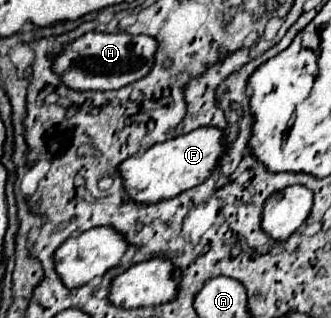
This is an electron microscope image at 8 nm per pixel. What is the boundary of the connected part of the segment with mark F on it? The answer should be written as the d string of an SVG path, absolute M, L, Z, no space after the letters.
M199 127L185 135L157 143L139 155L129 157L119 165L119 171L123 175L129 199L141 203L157 203L163 199L171 199L195 185L201 185L213 173L213 167L221 163L221 155L227 153L229 145L225 143L221 129Z

